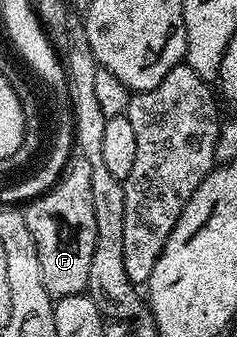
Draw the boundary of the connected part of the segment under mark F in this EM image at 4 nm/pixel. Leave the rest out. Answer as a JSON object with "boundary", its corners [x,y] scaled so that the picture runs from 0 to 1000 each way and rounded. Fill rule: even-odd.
{"boundary":[[[316,454],[278,484],[245,537],[194,567],[160,579],[105,614],[110,674],[143,715],[152,760],[169,772],[169,819],[186,831],[186,855],[215,887],[241,890],[308,872],[342,872],[376,843],[376,798],[388,780],[392,736],[405,733],[405,650],[388,611],[384,490],[354,460]]]}

